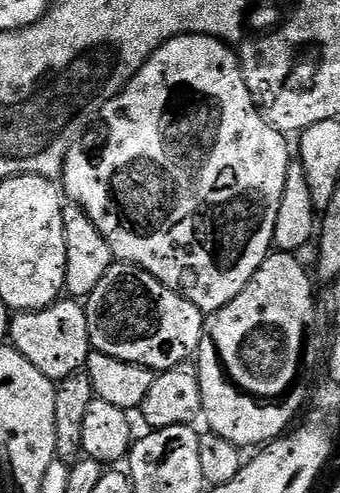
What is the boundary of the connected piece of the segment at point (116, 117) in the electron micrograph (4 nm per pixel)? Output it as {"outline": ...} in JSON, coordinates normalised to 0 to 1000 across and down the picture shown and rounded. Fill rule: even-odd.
{"outline":[[[518,73],[494,81],[438,124],[385,158],[385,166],[297,225],[244,280],[209,296],[209,312],[191,331],[185,389],[212,412],[262,432],[285,462],[326,499],[347,529],[394,535],[444,556],[479,580],[524,592],[538,606],[562,611],[585,631],[606,637],[641,633],[679,613],[750,564],[762,540],[806,509],[809,442],[821,442],[821,410],[832,410],[832,377],[844,377],[844,353],[856,318],[841,270],[824,268],[762,225],[762,213],[738,191],[732,170],[715,158],[700,108],[659,81],[626,73]]]}

